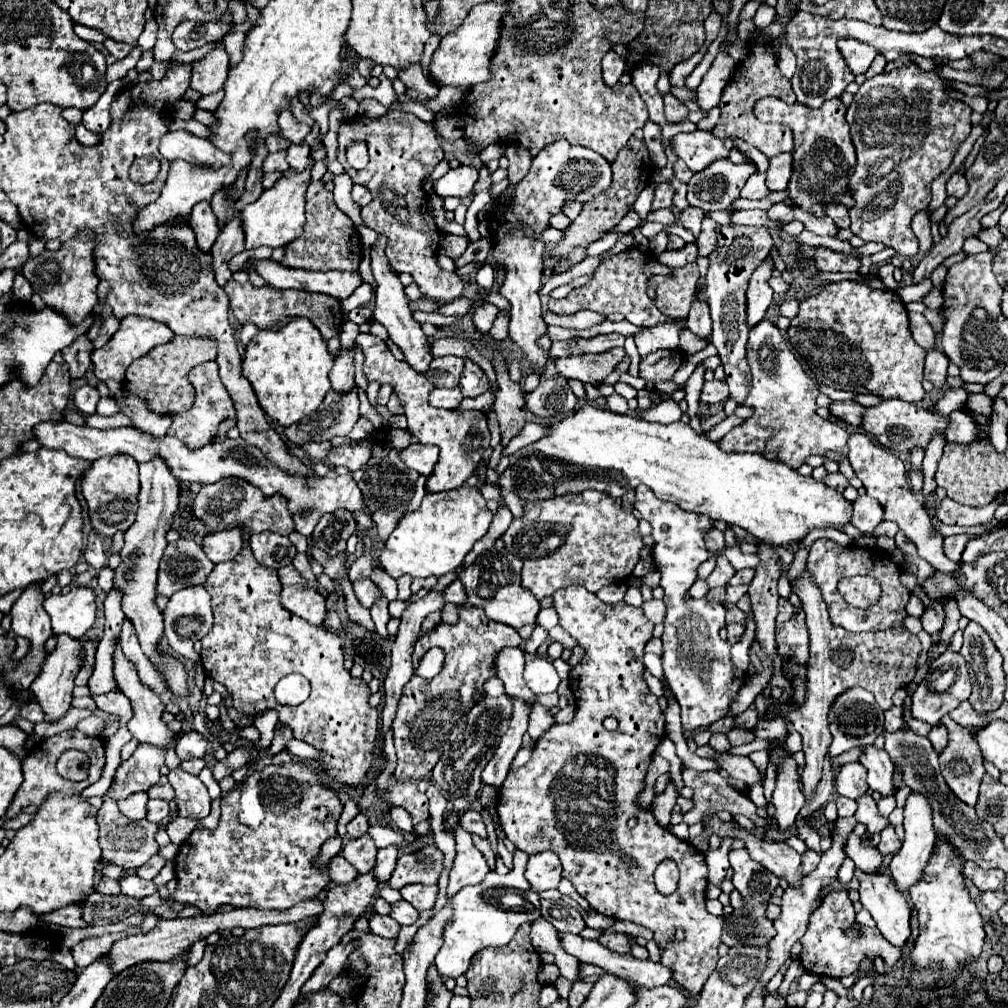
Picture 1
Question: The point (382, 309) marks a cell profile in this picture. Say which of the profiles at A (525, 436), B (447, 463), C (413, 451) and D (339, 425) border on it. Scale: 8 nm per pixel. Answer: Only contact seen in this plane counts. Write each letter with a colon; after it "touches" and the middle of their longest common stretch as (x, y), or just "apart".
A: apart
B: touches (412, 368)
C: apart
D: apart

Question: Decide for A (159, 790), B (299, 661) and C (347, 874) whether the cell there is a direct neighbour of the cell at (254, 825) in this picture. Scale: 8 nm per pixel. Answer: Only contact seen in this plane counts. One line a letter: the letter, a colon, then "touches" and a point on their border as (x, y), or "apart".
A: apart
B: touches (321, 780)
C: touches (328, 874)

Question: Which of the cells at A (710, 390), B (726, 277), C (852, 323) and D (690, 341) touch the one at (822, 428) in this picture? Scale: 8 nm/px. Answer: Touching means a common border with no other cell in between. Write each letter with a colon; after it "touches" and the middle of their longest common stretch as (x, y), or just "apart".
A: apart
B: touches (748, 365)
C: touches (792, 348)
D: apart

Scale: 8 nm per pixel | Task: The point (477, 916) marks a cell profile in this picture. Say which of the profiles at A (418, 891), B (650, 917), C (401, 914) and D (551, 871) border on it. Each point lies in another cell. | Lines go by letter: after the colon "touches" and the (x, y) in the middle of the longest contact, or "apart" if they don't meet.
A: apart
B: touches (524, 851)
C: apart
D: touches (527, 879)

